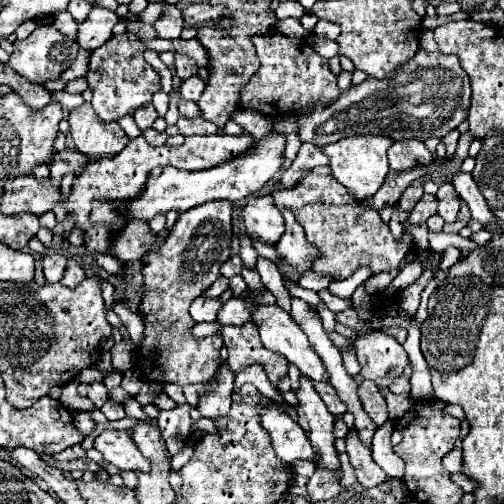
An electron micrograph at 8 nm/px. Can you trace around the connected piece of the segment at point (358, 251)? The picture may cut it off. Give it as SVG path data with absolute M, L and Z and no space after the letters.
M309 172L295 188L273 190L271 198L279 210L291 210L295 214L297 222L305 228L307 242L321 250L323 256L313 262L313 272L329 274L339 280L349 278L361 266L371 266L375 274L389 272L403 262L409 250L413 250L409 234L403 234L403 242L395 242L379 212L363 208L333 176Z

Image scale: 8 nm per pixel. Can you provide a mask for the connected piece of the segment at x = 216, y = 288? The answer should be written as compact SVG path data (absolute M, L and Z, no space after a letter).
M221 276L221 278L217 278L215 280L215 284L205 292L205 296L211 296L211 298L219 298L225 290L229 288L229 280L225 278L225 276Z

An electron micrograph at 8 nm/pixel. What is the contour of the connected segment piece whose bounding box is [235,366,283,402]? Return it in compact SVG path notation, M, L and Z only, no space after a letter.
M249 366L249 370L243 370L241 374L235 376L235 388L239 388L239 386L245 384L245 382L253 384L263 396L267 396L267 398L277 398L279 402L283 402L281 394L279 394L273 386L269 386L269 380L267 380L267 376L265 376L265 370L261 370L261 366Z

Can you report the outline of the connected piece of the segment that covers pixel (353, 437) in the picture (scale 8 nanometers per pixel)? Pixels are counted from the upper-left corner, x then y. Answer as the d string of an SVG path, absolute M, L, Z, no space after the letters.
M349 432L349 436L345 438L347 440L347 454L349 454L349 460L351 460L351 466L355 470L355 476L357 476L357 482L363 484L365 488L375 488L379 486L381 482L387 480L387 474L373 462L371 458L371 450L367 450L359 438L357 438L357 432Z

